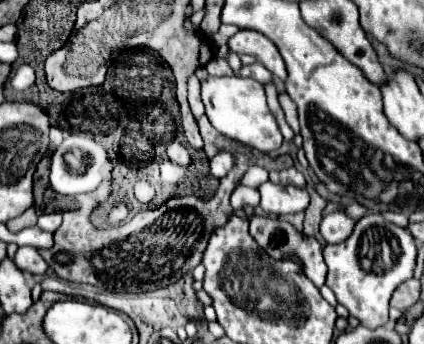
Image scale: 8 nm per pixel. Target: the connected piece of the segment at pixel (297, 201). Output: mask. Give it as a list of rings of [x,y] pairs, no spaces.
[[[267,181],[259,187],[259,193],[261,193],[261,209],[267,215],[299,213],[305,211],[305,207],[309,205],[307,191],[297,187],[283,187]]]

